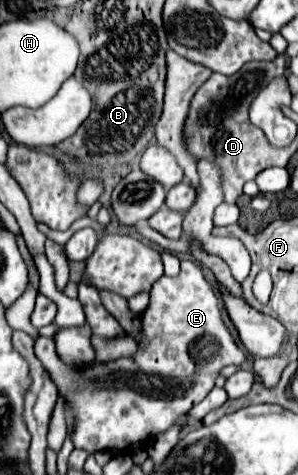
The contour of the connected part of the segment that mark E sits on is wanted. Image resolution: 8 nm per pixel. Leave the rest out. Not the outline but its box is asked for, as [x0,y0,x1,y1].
[35,261,245,453]

